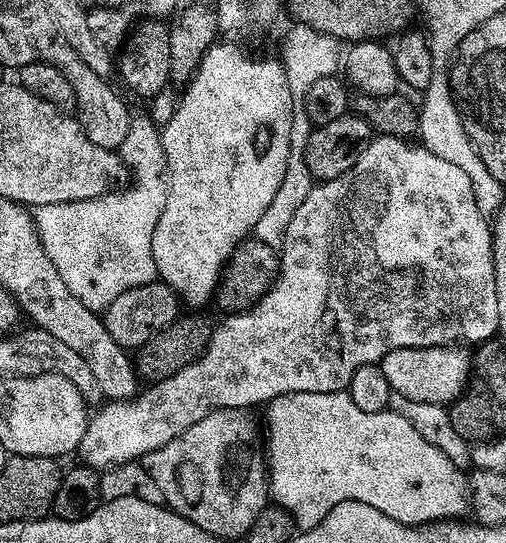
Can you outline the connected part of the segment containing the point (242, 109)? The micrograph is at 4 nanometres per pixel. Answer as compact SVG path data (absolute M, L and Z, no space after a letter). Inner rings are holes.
M226 39L221 43L211 45L210 50L202 57L202 62L198 64L198 69L194 76L186 82L181 90L182 102L174 109L174 114L167 119L166 125L161 126L162 146L166 162L170 168L168 174L168 184L166 186L166 202L164 211L160 211L160 219L156 219L156 231L152 231L152 259L156 263L156 271L161 281L183 302L186 301L190 307L202 307L206 300L215 296L218 281L222 277L222 268L226 266L226 260L232 255L232 251L238 244L247 240L253 234L260 215L264 215L264 210L268 208L268 203L272 203L272 198L276 196L276 191L284 180L284 171L288 167L290 158L290 136L292 135L292 115L296 108L296 99L288 91L288 79L284 75L284 67L281 60L270 57L253 57L250 53L245 53L241 49L241 44L233 40Z

